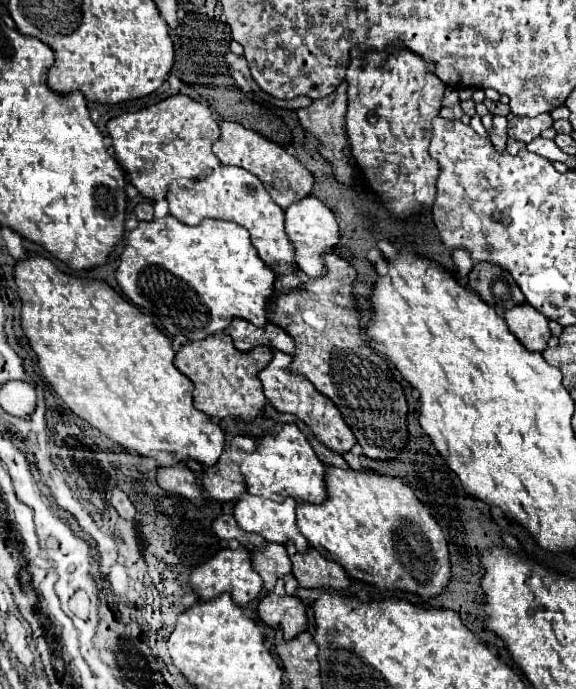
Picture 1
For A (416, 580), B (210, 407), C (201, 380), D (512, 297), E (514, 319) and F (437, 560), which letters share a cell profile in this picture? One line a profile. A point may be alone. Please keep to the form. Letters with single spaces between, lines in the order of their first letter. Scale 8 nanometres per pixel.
A F
B C
D
E

